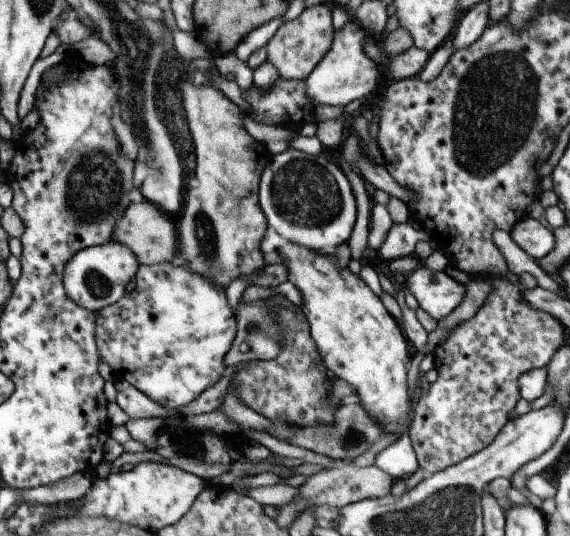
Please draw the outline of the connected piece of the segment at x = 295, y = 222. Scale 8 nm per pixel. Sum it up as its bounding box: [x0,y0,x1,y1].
[257,148,356,255]

